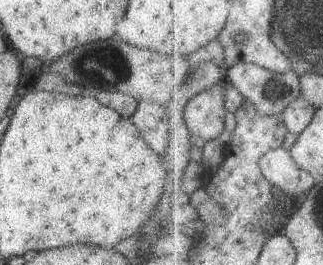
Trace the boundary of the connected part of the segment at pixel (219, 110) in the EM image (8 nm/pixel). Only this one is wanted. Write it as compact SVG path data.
M223 80L189 102L182 115L189 141L209 142L225 132L225 118L229 114L225 98L227 85L228 80Z

